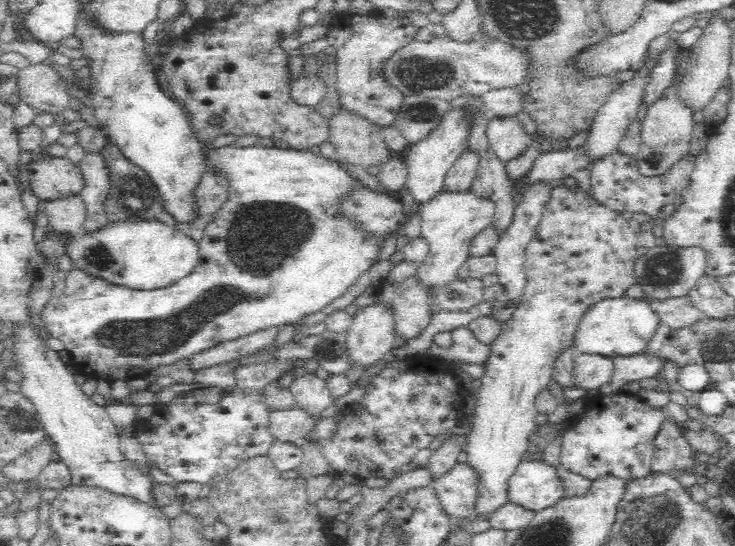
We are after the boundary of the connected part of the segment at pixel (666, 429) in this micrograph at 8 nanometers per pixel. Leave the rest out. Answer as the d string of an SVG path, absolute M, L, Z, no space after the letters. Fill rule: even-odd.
M672 418L661 420L653 440L652 471L668 472L680 469L692 471L693 451L689 449L683 432L684 429Z

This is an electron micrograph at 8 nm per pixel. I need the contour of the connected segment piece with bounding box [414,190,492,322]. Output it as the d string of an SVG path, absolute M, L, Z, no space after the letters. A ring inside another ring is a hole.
M467 192L462 194L440 193L430 203L420 207L420 236L426 242L428 254L416 265L414 270L415 284L429 296L429 318L436 318L443 312L442 305L437 303L438 294L459 276L460 268L468 261L468 245L483 232L492 218L492 205L480 203Z

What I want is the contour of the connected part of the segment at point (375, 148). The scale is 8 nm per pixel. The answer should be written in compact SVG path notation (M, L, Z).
M341 110L329 123L334 159L368 169L370 166L380 167L397 155L388 148L380 127L365 118Z

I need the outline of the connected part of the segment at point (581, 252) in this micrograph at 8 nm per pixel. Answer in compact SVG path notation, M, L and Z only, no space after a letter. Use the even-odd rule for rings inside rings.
M558 185L550 192L550 198L542 211L540 224L525 248L525 272L527 284L524 296L512 318L504 324L497 342L491 345L492 354L484 366L482 386L475 390L478 397L475 415L464 433L462 450L466 452L466 464L476 473L475 501L470 518L490 520L498 508L509 502L509 480L517 466L523 461L522 453L527 449L528 440L537 427L535 396L539 390L547 388L552 380L551 368L558 351L564 346L572 346L572 336L579 316L595 302L604 298L620 297L634 284L633 265L638 258L637 238L629 227L628 217L600 205L593 191L587 196L580 185Z

